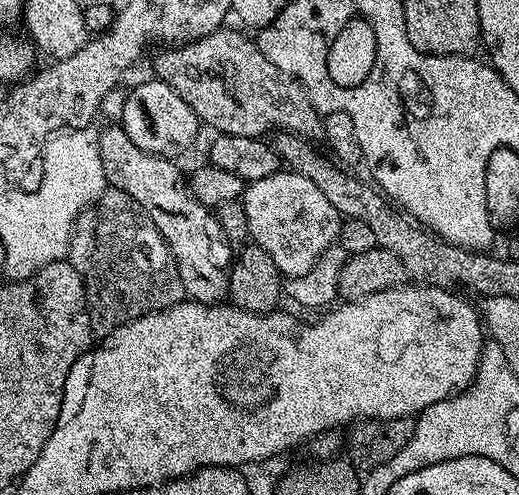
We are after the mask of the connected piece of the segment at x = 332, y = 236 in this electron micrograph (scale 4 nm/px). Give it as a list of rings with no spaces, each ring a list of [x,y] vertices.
[[[282,169],[263,181],[248,184],[240,200],[247,213],[248,238],[267,252],[282,276],[294,279],[319,261],[327,248],[337,243],[343,216],[327,201],[323,189],[307,176],[292,169]]]

